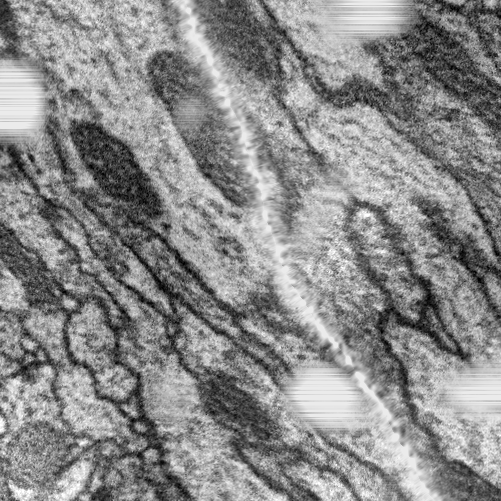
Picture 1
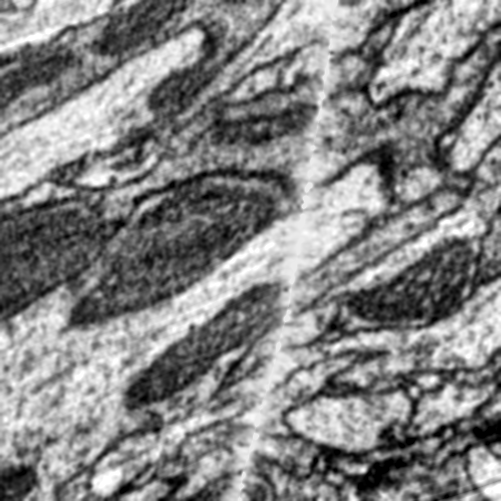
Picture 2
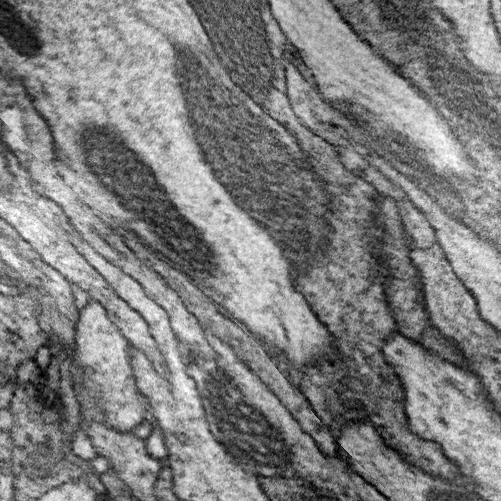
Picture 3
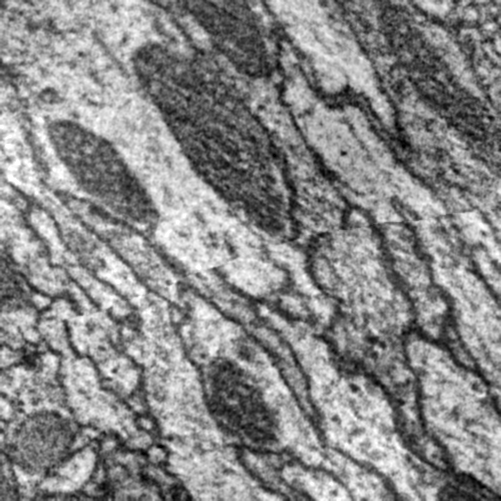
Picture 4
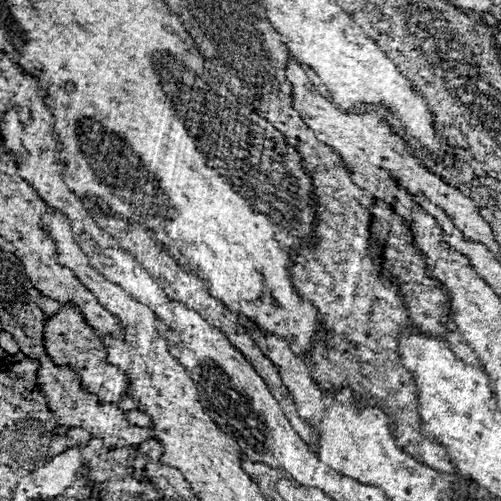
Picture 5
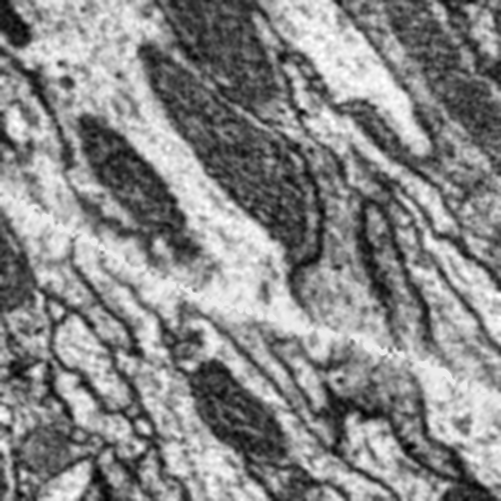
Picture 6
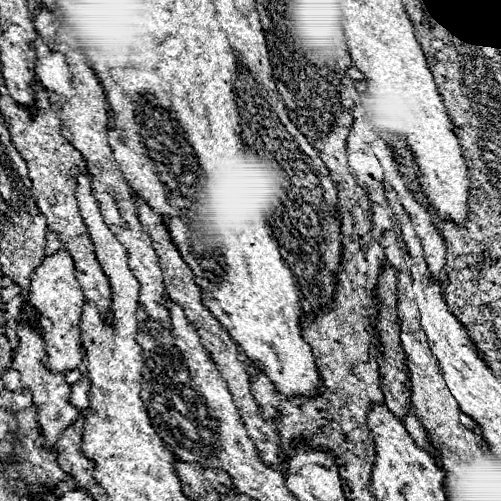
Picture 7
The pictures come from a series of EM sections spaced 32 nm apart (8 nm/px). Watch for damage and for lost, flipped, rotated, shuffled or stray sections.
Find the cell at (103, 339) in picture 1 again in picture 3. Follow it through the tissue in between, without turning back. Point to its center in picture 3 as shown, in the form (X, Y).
(102, 362)

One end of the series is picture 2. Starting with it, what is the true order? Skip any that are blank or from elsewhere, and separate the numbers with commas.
2, 3, 7, 6, 5, 4, 1

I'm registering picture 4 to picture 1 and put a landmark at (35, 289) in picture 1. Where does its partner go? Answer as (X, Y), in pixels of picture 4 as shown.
(3, 284)

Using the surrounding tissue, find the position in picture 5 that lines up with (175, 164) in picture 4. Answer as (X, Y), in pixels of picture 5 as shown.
(189, 159)

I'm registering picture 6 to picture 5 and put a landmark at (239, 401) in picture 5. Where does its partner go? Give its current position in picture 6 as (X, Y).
(245, 404)

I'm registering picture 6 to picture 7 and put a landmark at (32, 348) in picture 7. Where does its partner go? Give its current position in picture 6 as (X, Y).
(83, 404)

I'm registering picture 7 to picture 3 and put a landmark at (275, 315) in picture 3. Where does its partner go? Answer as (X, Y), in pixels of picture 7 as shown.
(275, 352)

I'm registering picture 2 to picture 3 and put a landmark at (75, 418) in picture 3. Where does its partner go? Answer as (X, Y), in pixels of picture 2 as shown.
(398, 450)

